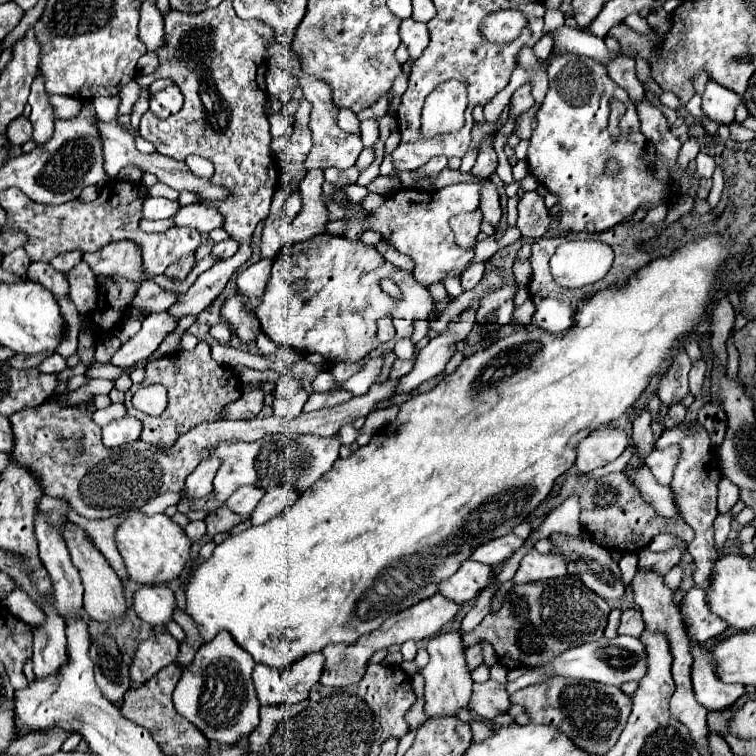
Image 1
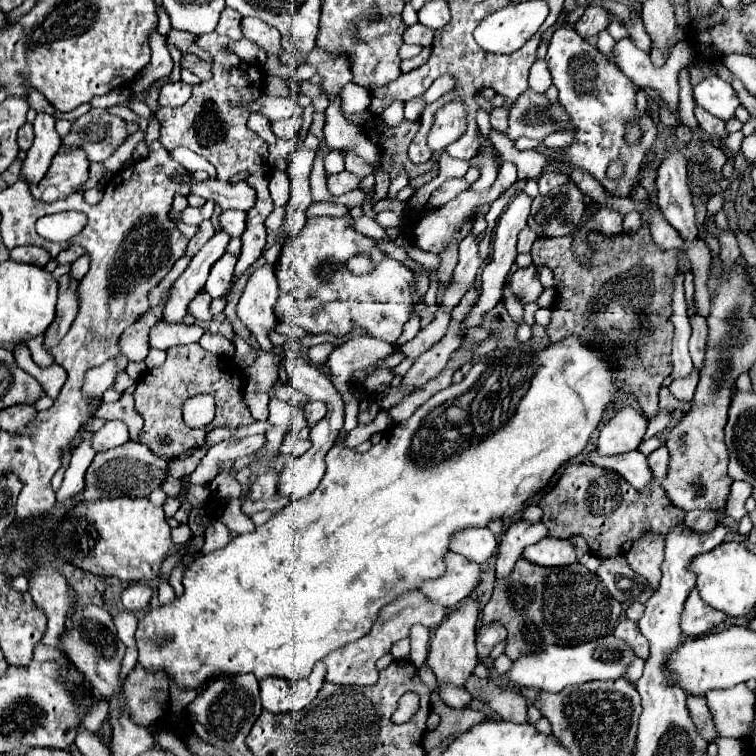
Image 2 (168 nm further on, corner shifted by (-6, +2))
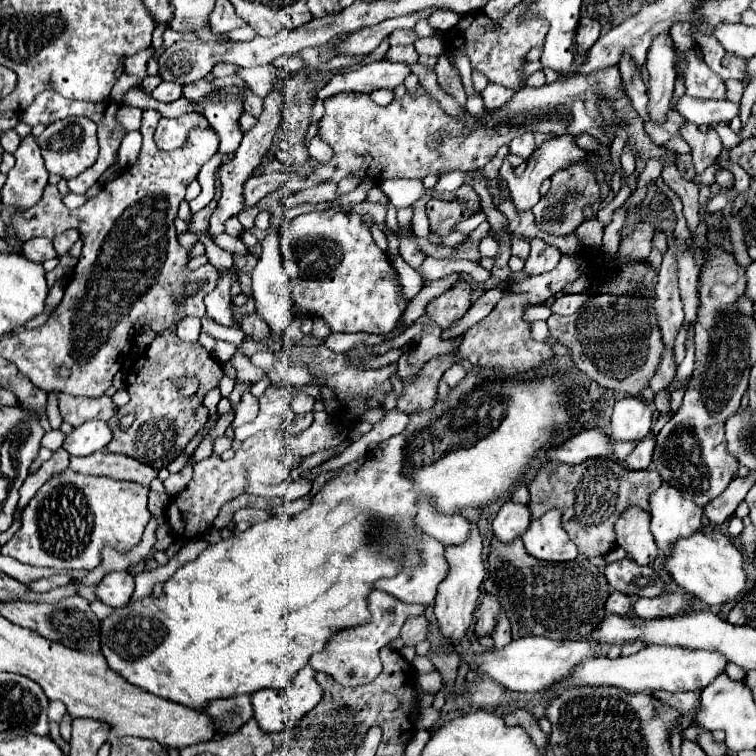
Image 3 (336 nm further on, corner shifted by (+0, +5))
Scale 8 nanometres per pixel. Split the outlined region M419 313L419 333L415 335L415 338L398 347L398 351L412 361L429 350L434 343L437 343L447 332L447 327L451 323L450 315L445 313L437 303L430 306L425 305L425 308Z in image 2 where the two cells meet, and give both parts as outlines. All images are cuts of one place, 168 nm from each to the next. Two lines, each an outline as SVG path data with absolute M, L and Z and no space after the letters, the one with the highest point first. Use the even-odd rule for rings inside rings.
M437 303L426 306L425 308L420 311L420 329L425 329L428 324L431 324L433 320L435 319L437 309L440 308L440 305L438 306Z
M441 307L438 308L433 322L428 324L425 329L420 329L415 338L399 346L398 351L403 353L404 357L415 361L420 354L424 354L425 351L429 350L434 343L437 343L444 336L449 323L451 323L450 315L445 313Z

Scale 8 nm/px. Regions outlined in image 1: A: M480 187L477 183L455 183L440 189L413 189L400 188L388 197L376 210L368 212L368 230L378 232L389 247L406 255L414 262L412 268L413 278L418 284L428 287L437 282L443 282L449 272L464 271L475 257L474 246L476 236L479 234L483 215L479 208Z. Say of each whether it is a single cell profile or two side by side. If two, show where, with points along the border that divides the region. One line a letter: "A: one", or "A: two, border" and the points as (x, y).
A: two, border (478, 207), (468, 212), (456, 213), (449, 220), (454, 240), (463, 247), (473, 249)

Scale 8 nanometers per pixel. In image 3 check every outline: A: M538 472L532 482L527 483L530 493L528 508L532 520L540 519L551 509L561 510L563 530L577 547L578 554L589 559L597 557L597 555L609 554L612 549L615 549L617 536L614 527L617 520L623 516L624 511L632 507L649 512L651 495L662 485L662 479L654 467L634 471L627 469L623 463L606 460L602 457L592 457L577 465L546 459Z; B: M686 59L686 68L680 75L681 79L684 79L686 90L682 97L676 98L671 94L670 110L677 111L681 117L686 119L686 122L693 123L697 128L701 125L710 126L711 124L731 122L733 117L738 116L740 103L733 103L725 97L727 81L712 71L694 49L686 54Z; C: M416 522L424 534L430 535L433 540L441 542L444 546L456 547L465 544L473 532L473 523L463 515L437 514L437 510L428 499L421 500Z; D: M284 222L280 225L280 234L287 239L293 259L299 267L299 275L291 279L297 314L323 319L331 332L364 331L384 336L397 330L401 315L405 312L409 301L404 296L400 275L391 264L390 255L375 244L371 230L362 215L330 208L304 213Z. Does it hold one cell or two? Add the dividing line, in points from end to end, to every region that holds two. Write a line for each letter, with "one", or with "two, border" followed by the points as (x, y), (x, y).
A: one
B: two, border (684, 95), (705, 98), (726, 100)
C: one
D: one

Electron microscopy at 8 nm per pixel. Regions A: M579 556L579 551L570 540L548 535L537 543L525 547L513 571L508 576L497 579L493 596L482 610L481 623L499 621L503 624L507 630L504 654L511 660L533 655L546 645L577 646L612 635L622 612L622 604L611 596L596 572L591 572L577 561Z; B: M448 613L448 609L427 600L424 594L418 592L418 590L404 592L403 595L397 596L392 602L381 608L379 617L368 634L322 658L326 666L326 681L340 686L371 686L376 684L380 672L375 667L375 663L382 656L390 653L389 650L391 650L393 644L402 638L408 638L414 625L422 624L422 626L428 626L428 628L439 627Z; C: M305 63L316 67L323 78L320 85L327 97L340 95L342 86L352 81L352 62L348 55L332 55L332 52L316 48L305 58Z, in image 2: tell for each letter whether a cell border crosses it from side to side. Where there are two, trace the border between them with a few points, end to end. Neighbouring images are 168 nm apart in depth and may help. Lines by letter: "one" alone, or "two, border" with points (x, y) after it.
A: two, border (522, 557), (533, 563), (545, 566), (561, 566), (577, 562)
B: one
C: one

